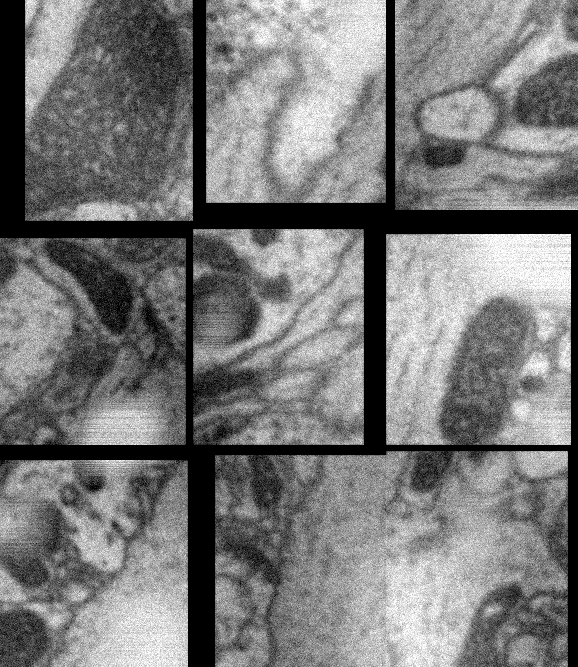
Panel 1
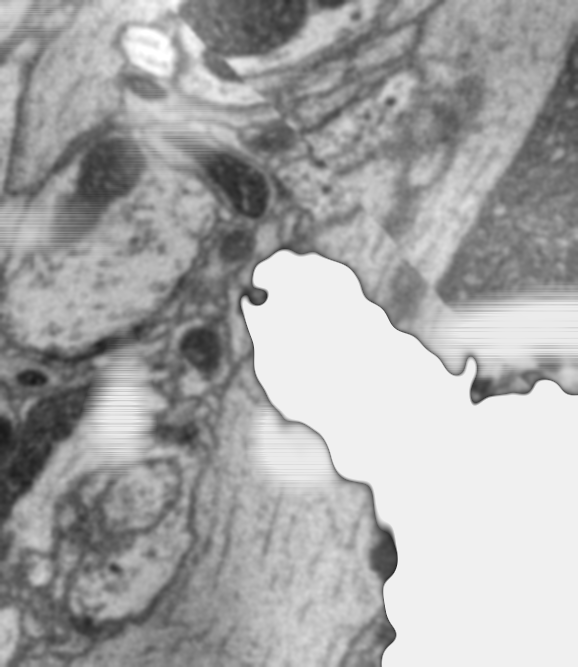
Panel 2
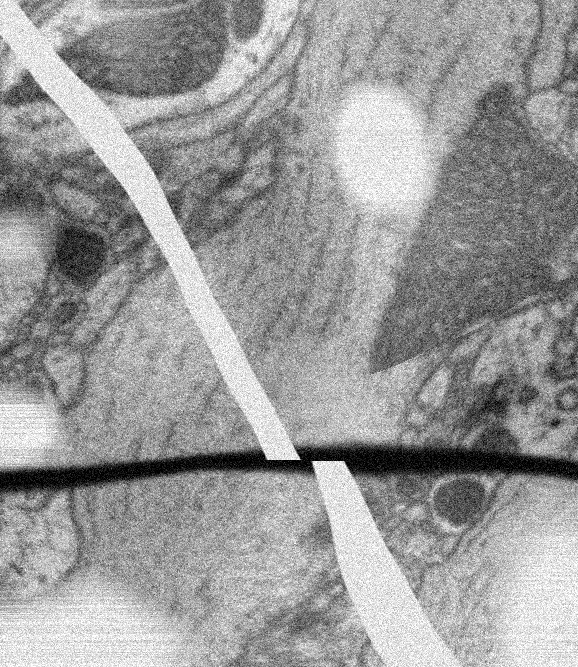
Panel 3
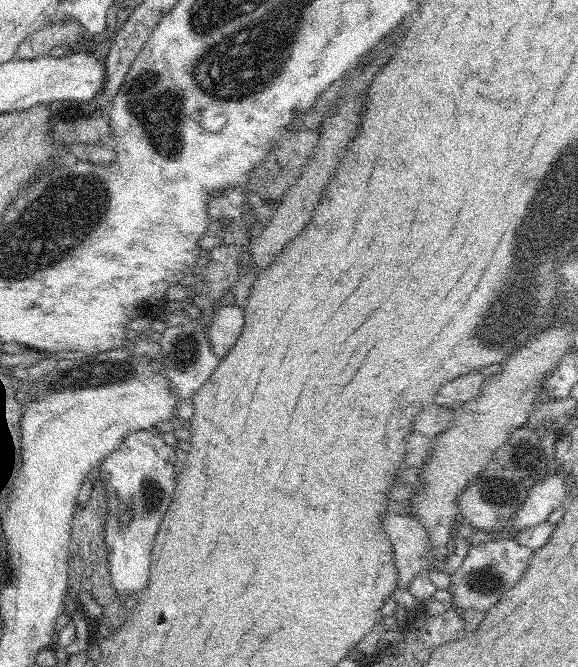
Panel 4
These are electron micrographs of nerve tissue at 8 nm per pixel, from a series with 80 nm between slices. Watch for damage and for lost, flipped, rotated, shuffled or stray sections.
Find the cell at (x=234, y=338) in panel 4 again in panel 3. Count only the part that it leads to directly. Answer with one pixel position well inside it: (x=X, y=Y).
(x=63, y=362)

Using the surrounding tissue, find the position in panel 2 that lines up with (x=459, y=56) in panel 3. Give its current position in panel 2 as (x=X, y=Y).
(x=565, y=5)

